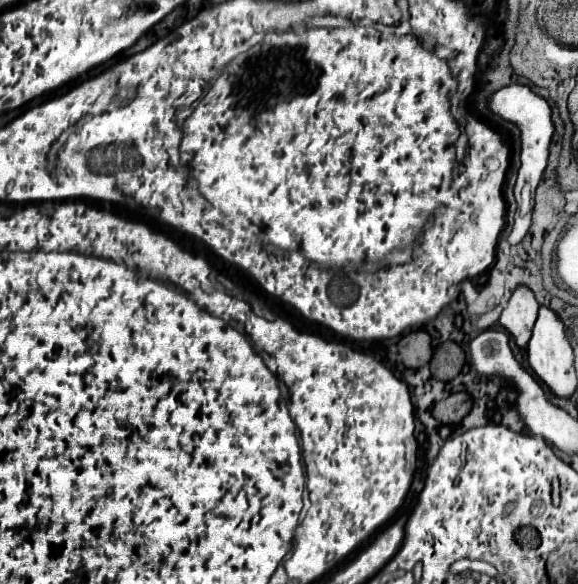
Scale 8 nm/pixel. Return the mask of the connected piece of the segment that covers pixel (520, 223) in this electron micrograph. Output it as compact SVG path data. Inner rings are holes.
M517 211L517 215L515 215L515 225L513 225L513 231L511 231L511 235L509 235L509 243L511 243L511 245L521 243L521 241L525 239L525 235L529 233L529 227L531 227L531 213L521 215L521 213Z

